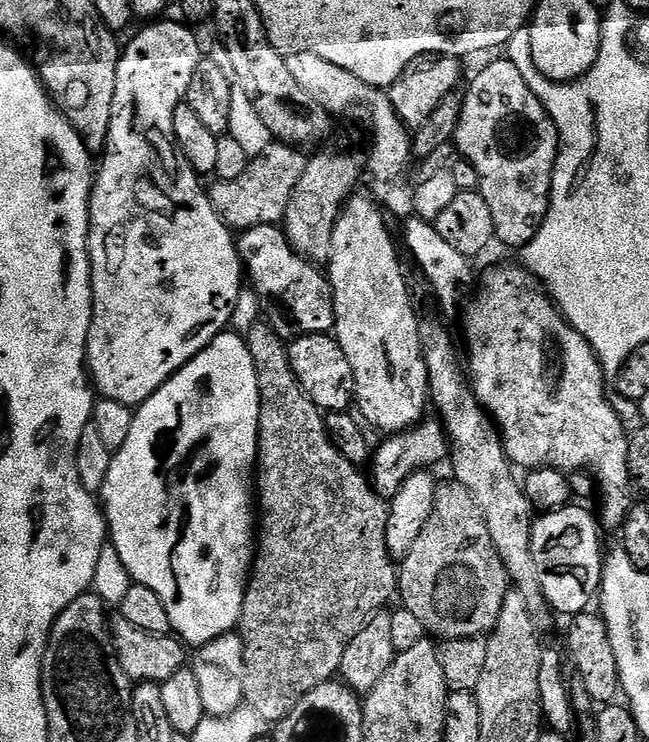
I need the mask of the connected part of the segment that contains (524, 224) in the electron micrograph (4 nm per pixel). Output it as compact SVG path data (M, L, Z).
M507 58L488 64L472 80L468 92L463 93L462 118L458 122L455 145L459 155L468 160L480 175L479 192L494 214L496 240L508 248L522 250L538 234L544 224L548 207L552 201L552 175L556 155L560 149L560 135L550 114L538 102L534 90L526 84L526 78Z

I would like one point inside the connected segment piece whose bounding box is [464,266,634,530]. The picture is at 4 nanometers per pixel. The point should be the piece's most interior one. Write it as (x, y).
(541, 382)

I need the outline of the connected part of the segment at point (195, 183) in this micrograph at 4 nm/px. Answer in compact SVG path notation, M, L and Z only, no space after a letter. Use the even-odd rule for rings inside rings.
M152 22L149 28L144 28L132 41L127 45L123 45L120 53L120 61L118 62L118 82L116 83L116 90L114 96L114 110L112 111L112 121L110 122L110 130L108 131L108 143L106 145L106 151L103 153L102 159L104 159L104 165L99 165L98 171L94 176L94 183L92 185L92 201L88 209L90 210L90 222L88 223L88 253L90 254L90 262L92 263L92 321L90 322L90 334L88 335L88 354L86 357L86 367L90 373L91 383L94 385L95 391L99 393L103 399L113 400L114 402L122 402L126 407L135 409L137 406L145 404L154 393L161 388L167 382L177 370L182 366L186 366L192 361L203 348L210 343L212 339L219 334L219 332L225 331L231 325L232 315L234 314L235 304L238 302L239 294L242 289L242 282L240 282L240 276L242 280L242 265L240 263L240 250L237 241L234 239L233 229L229 228L224 223L224 219L220 217L214 210L212 205L211 195L200 185L201 177L197 172L192 169L187 162L182 162L181 153L178 151L178 145L176 143L176 135L174 134L174 110L180 103L187 97L188 87L190 82L194 78L194 74L200 69L200 61L202 59L202 53L200 53L200 44L196 41L196 36L191 32L191 27L185 26L183 28L180 24L156 24L160 22ZM200 232L212 232L212 252L208 248L204 248L204 244L200 241Z

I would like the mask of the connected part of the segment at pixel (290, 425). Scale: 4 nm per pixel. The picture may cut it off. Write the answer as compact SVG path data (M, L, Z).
M259 322L246 333L248 349L256 363L258 386L260 387L260 450L258 453L258 512L264 517L258 520L258 547L250 573L248 591L244 593L244 605L238 625L238 635L245 648L245 690L243 703L253 708L269 722L279 722L294 711L297 702L310 690L329 683L339 673L342 654L346 646L364 629L384 604L398 592L398 564L393 560L386 546L386 528L388 526L389 505L372 487L369 477L364 476L359 467L351 464L336 448L336 443L328 436L325 413L302 390L298 378L290 364L288 349L279 332L271 323Z

